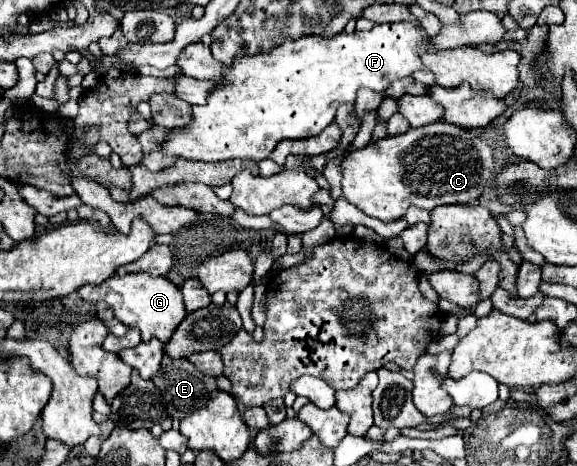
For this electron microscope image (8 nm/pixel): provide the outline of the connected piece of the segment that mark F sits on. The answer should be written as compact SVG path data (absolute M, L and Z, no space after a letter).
M384 23L374 25L368 31L338 33L330 39L318 35L306 35L294 41L286 41L270 55L236 57L224 71L220 87L208 97L206 105L192 105L194 121L180 133L170 135L162 145L166 155L176 155L196 161L224 161L224 159L268 159L274 147L284 139L308 139L316 137L328 127L340 105L354 105L356 91L360 87L382 93L394 81L412 77L414 71L424 71L422 55L430 49L428 33L414 23Z

